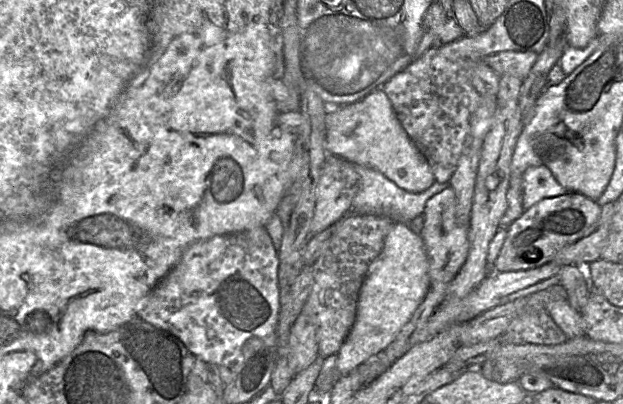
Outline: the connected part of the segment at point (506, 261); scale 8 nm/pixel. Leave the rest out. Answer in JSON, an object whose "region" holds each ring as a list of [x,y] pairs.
{"region":[[[576,192],[541,200],[525,210],[508,227],[504,245],[493,268],[500,272],[512,272],[550,263],[561,248],[587,235],[600,219],[601,213],[601,205]]]}

